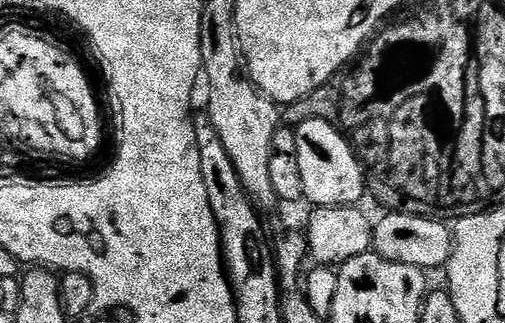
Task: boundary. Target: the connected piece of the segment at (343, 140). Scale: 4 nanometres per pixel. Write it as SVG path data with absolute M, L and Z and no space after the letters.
M311 118L299 123L295 127L295 131L298 140L298 165L302 168L304 198L307 201L312 201L311 205L316 208L322 206L356 206L359 203L359 198L366 194L366 179L364 167L360 165L356 151L352 148L352 143L332 122L327 122L321 118Z

